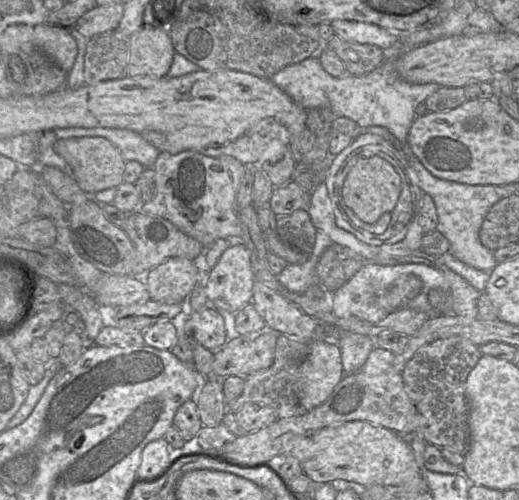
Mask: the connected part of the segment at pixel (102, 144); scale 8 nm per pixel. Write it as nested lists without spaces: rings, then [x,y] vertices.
[[[78,137],[58,140],[54,149],[71,166],[74,179],[89,195],[109,188],[117,188],[124,182],[126,161],[108,139],[102,137]]]

